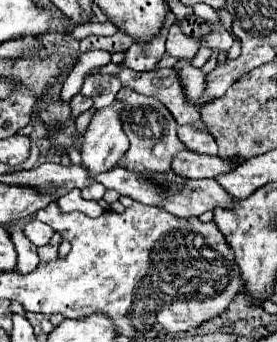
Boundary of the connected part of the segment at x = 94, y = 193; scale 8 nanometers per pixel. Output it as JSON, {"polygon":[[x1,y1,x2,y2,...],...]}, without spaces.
{"polygon":[[93,182,93,184,89,184,87,188,81,190,81,196,83,196,85,200,101,200,103,194,105,194,105,188,103,188,103,184,99,184,99,182]]}

